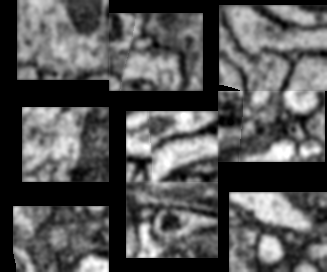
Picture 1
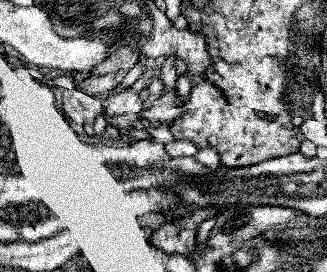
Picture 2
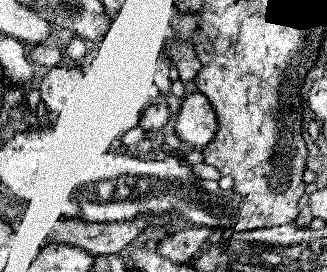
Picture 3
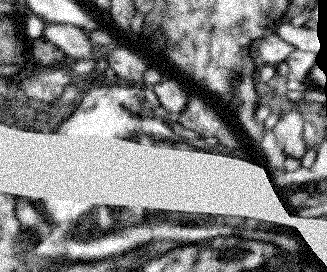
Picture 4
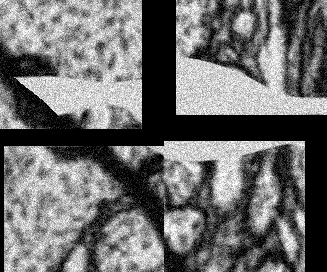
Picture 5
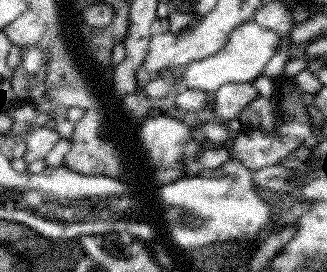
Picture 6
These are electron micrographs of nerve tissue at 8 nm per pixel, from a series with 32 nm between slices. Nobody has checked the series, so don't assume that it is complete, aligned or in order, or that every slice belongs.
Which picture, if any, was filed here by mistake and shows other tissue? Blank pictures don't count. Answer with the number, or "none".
5

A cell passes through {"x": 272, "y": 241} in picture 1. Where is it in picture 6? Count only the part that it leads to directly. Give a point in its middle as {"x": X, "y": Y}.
{"x": 266, "y": 86}

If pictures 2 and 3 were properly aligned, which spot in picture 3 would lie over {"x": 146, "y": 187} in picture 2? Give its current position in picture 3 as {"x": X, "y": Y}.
{"x": 159, "y": 204}

